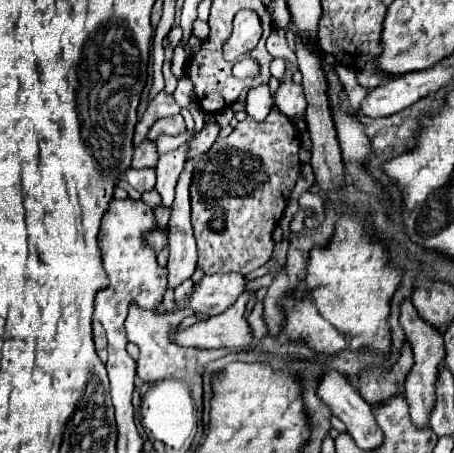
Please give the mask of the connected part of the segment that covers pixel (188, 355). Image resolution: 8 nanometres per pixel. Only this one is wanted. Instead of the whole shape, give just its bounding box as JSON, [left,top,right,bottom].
[125,304,229,404]

